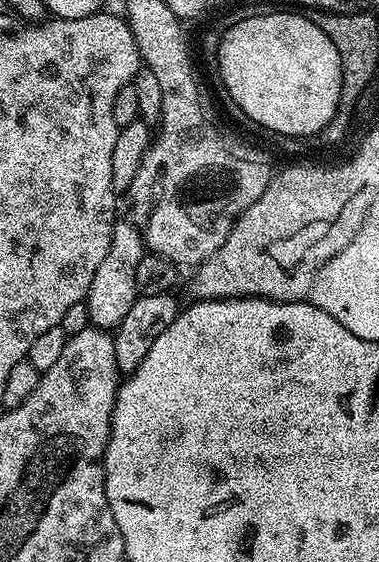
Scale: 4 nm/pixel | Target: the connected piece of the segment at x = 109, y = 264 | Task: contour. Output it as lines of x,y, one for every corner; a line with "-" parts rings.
116,219
113,226
113,238
109,242
109,254
105,254
101,266
97,266
97,274
93,274
91,288
87,291
86,306
92,325
104,330
114,330
119,327
121,318
129,314
129,306
133,306
137,295
135,267
145,254
143,235
130,219

